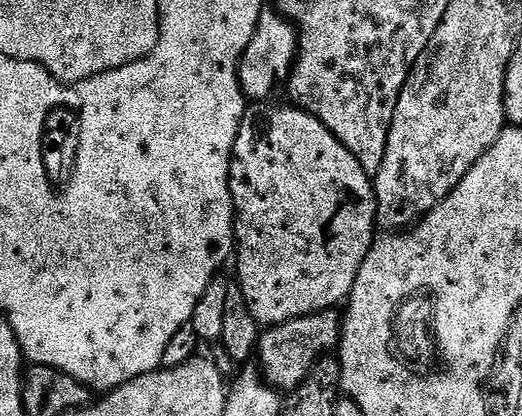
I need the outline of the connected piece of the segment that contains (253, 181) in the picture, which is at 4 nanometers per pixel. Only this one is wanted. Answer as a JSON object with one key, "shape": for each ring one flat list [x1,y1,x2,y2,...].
{"shape":[[251,103,243,115,243,122,231,152,231,198,235,201,235,239,237,242,237,261,239,257,239,278,237,284,245,295,245,303,260,326,270,327,284,325,289,319,308,317,322,309,334,309,346,302,357,279,357,271,361,271,361,263,365,263,365,255,371,250,372,241,376,240,379,205,375,201,375,187,372,174,366,173,357,163,355,155,350,153,333,134,306,109,287,105,263,105,267,103]]}

